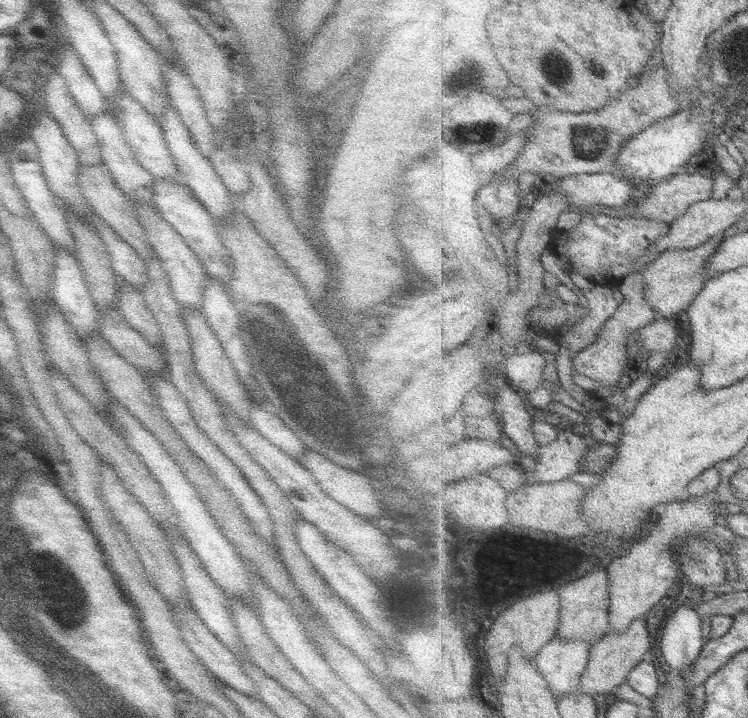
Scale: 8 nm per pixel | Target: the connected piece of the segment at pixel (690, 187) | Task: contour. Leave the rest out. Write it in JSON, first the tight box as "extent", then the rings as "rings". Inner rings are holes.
{"extent":[632,171,715,223],"rings":[[[685,171],[670,177],[668,179],[660,180],[657,183],[651,183],[647,187],[644,199],[636,202],[638,214],[632,217],[636,219],[648,219],[649,221],[673,223],[679,220],[680,217],[688,213],[690,207],[694,207],[698,202],[711,200],[714,196],[715,178],[707,176],[706,174],[688,174]]]}

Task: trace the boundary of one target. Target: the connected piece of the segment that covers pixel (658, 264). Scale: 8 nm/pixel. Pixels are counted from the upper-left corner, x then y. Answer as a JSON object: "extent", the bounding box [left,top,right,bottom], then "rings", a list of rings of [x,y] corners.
{"extent":[644,233,727,320],"rings":[[[720,233],[712,237],[707,243],[689,249],[675,248],[664,251],[652,265],[644,271],[647,282],[647,299],[653,304],[653,307],[665,318],[672,320],[675,314],[687,311],[693,302],[698,298],[706,284],[712,280],[708,273],[709,258],[718,254],[722,243],[727,239],[727,234]]]}

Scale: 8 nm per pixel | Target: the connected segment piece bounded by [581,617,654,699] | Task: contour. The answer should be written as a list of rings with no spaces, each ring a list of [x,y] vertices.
[[[646,617],[634,622],[627,632],[613,632],[596,642],[591,655],[589,668],[582,676],[582,691],[586,694],[596,696],[601,699],[602,695],[610,694],[614,688],[628,683],[628,678],[632,670],[644,662],[644,656],[654,651],[652,647],[652,634],[648,628]]]

